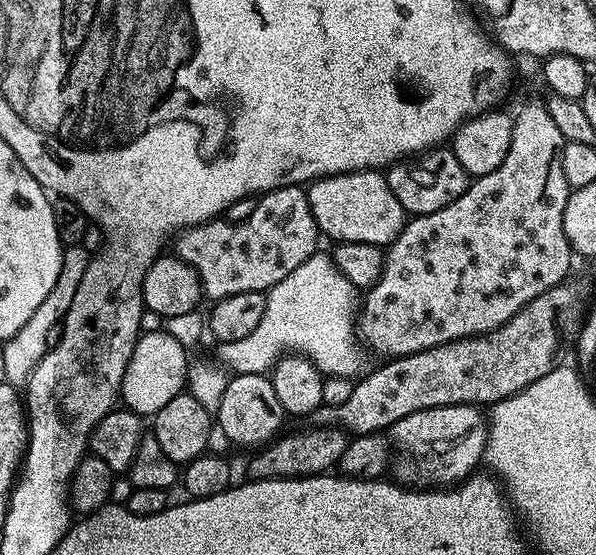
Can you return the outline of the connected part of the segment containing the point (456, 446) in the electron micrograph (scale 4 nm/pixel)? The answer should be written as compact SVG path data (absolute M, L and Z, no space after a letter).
M461 402L452 406L425 408L397 420L389 434L393 439L393 474L400 483L411 488L439 488L444 484L458 484L476 469L475 466L485 458L487 449L487 428L489 418L478 405Z

